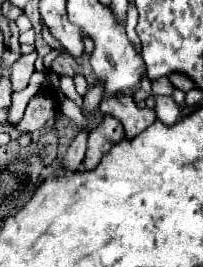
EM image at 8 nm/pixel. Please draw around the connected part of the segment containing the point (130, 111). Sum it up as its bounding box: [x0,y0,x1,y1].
[100,94,156,138]

